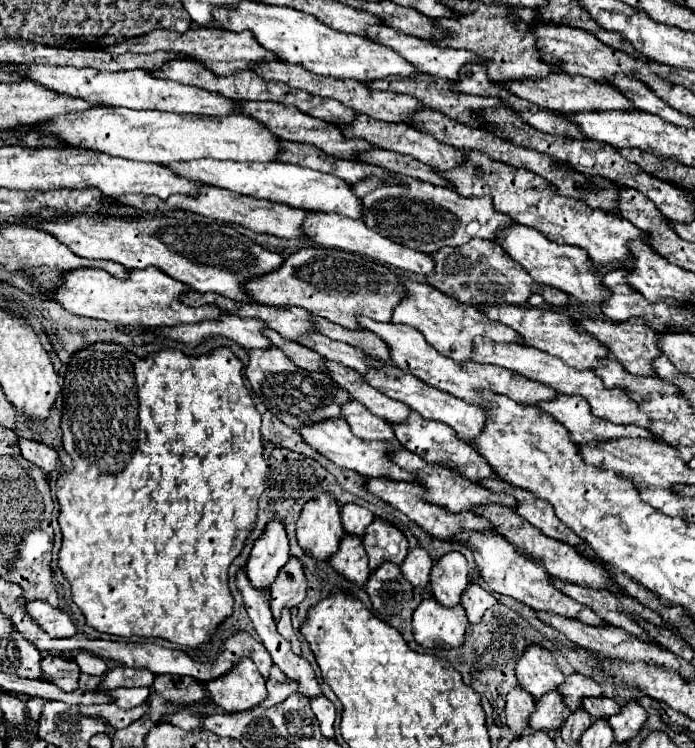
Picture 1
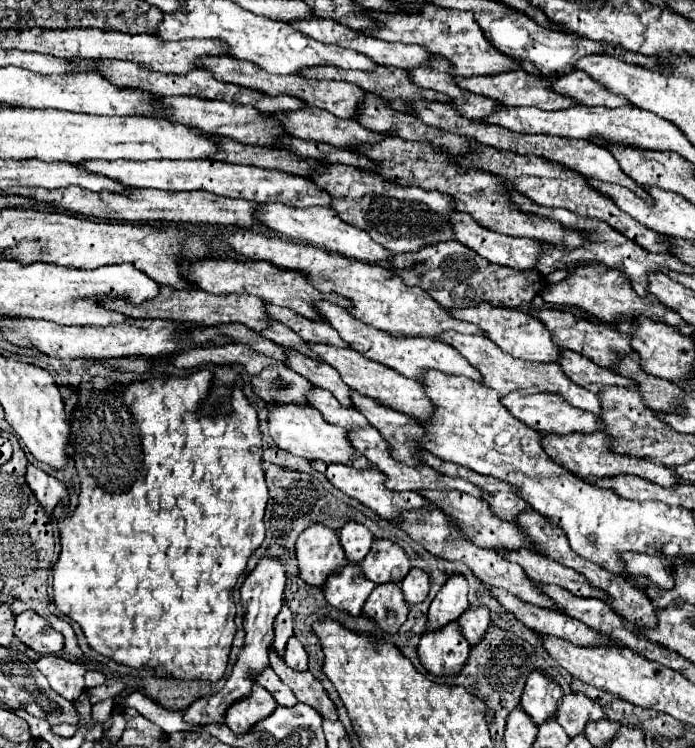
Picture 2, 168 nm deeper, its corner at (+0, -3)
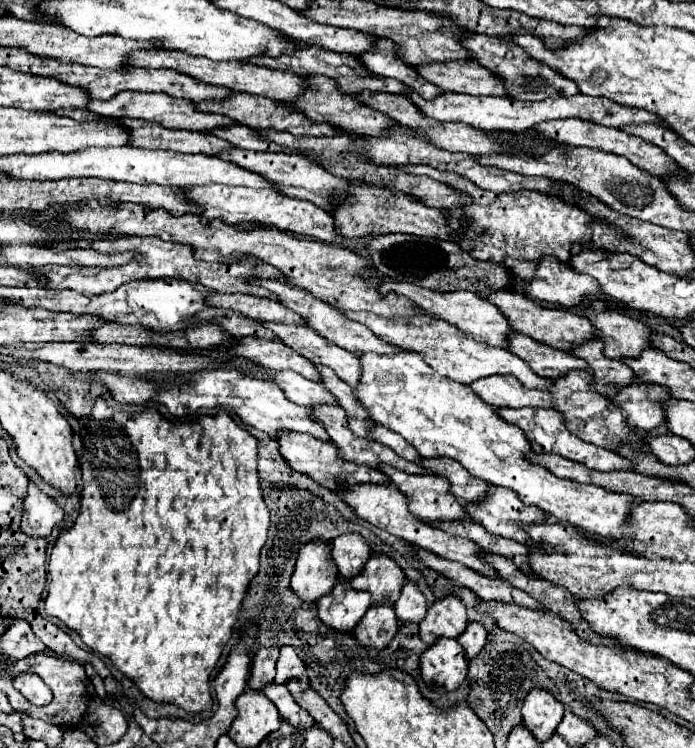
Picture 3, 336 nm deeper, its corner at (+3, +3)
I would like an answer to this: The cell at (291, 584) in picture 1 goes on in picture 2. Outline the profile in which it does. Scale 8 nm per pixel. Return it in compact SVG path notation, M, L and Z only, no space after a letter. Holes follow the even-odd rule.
M285 603L281 613L277 615L275 619L275 639L273 639L273 651L277 651L279 657L285 655L285 645L287 645L287 639L293 635L293 615L289 611L289 605Z

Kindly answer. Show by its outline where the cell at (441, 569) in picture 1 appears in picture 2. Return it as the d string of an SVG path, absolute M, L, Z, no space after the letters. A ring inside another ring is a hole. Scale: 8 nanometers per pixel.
M461 575L449 577L449 581L441 587L437 597L431 601L427 615L427 631L437 631L447 623L453 623L465 613L467 603L467 581Z

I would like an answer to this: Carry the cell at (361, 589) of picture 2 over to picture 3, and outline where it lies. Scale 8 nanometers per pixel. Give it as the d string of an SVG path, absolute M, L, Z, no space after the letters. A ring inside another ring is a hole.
M338 579L334 589L318 599L318 617L338 629L352 631L366 609L372 605L372 597L368 591L356 591L348 579Z

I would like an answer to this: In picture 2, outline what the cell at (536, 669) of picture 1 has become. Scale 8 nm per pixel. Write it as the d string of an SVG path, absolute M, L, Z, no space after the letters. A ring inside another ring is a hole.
M533 671L525 683L521 709L527 711L527 715L533 719L535 725L539 725L557 713L557 703L561 697L563 691L557 681L549 679L541 671Z

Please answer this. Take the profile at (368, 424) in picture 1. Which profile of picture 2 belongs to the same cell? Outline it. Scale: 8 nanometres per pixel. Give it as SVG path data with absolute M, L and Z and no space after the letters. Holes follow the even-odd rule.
M313 387L313 391L309 391L309 395L305 399L309 405L313 405L313 407L317 407L317 411L321 411L323 419L327 419L329 423L333 423L337 427L343 427L343 429L369 427L367 419L357 409L341 405L329 391Z

